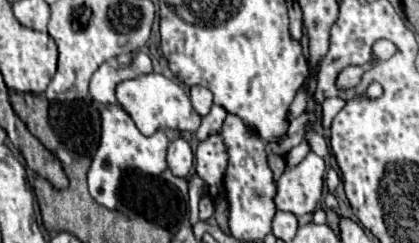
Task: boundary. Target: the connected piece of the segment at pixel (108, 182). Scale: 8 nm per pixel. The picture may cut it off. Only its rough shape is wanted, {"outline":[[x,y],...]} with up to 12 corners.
{"outline":[[120,106],[102,110],[88,172],[92,198],[116,208],[122,170],[158,176],[168,138],[148,138]]}

